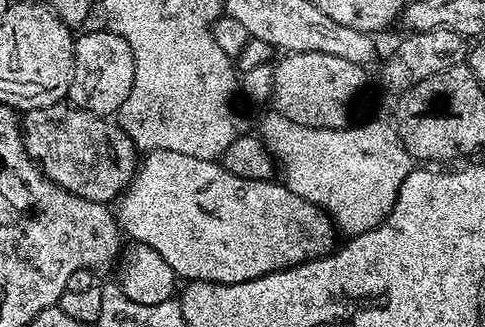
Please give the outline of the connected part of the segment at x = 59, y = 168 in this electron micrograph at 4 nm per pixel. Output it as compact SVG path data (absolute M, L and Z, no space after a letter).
M61 103L45 109L27 110L22 117L22 132L24 149L33 162L40 166L53 183L79 197L105 203L115 202L127 190L132 178L136 176L138 150L135 143L128 138L128 132L120 128L115 120L99 117L68 103Z

